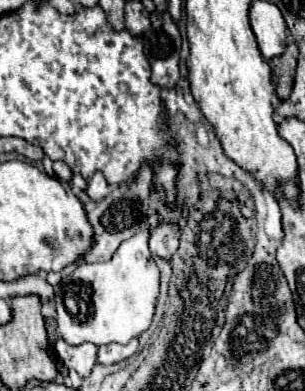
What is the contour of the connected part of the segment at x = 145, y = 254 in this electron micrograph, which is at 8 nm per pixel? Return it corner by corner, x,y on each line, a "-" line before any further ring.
143,229
135,233
131,239
123,241
115,255
109,261
101,263
83,263
79,265
71,275
61,279
61,299
55,300
57,307
57,325
59,333
67,343
79,345
79,343
95,343
95,345
107,345
107,343
129,343
133,337
139,337
153,319
155,299
159,295
159,269
149,253
147,247
149,233

